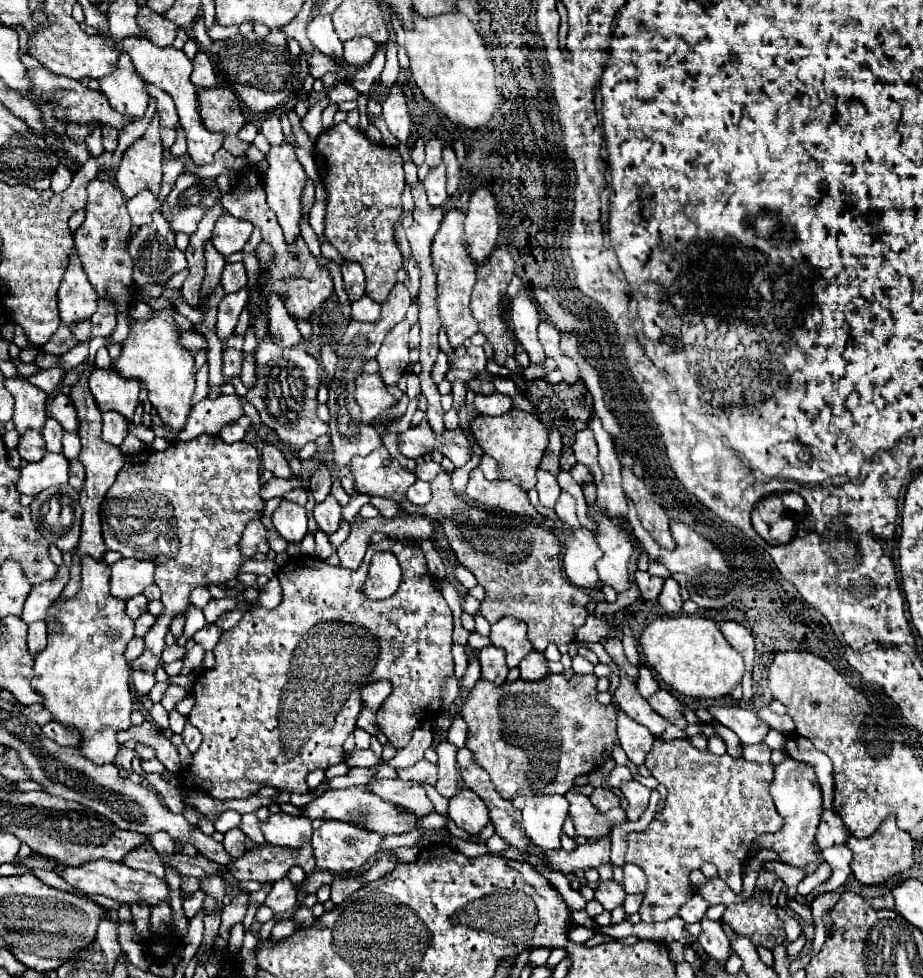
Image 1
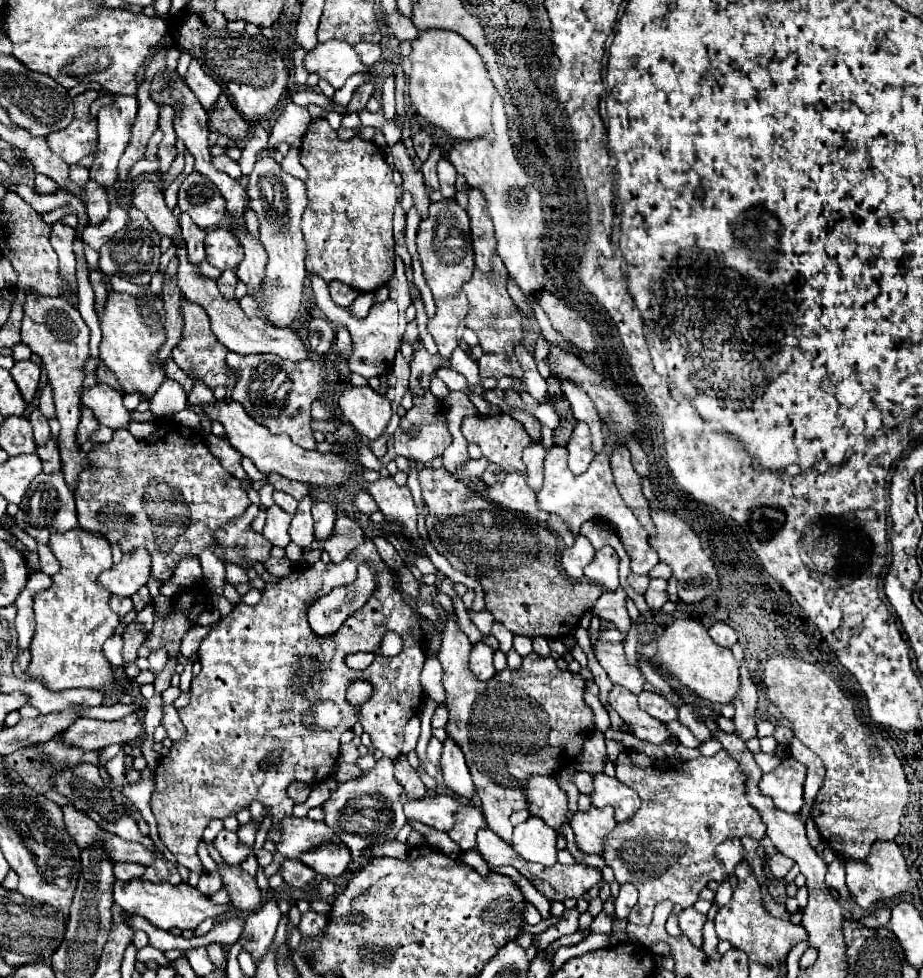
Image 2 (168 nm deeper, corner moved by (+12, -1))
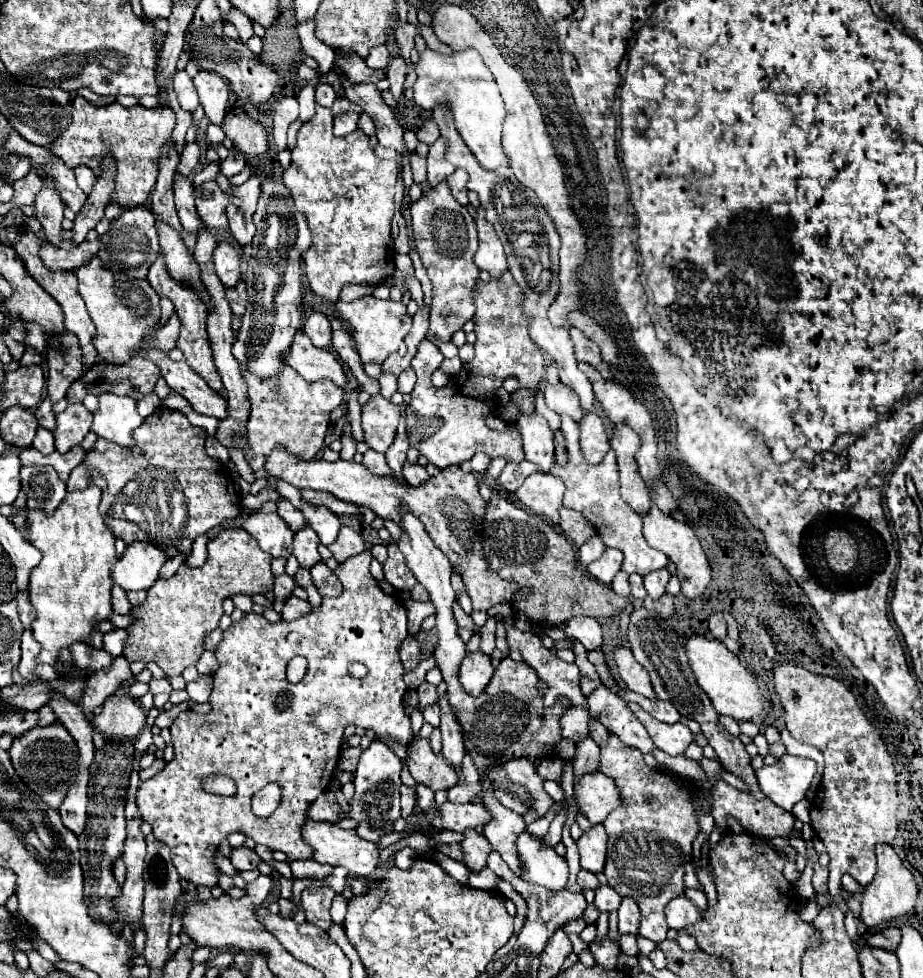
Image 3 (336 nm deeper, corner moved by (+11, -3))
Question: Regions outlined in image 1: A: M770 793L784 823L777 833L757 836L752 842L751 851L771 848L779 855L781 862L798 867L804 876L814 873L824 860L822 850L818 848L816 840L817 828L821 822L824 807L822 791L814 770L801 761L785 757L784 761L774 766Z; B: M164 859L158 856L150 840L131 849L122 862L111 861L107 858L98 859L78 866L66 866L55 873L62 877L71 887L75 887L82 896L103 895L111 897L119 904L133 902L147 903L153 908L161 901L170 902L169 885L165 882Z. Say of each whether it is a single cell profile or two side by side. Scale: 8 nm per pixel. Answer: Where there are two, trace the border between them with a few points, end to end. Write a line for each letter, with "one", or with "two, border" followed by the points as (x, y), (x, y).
A: one
B: two, border (121, 862), (124, 862), (131, 868), (152, 872), (164, 880)

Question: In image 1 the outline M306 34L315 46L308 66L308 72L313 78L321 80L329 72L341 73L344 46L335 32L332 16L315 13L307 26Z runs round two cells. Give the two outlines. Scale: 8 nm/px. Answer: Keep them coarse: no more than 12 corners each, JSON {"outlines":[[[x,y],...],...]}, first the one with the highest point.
{"outlines":[[[315,13],[306,34],[320,53],[344,63],[332,16]],[[315,49],[308,72],[321,80],[329,72],[341,73],[343,65]]]}

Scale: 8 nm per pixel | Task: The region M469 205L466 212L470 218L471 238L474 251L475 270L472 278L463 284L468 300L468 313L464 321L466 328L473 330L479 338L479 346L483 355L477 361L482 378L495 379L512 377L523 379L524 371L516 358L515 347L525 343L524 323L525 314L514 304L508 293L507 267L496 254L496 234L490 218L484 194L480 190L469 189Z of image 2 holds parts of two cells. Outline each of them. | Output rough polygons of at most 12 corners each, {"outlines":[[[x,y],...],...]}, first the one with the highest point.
{"outlines":[[[469,189],[475,266],[492,270],[494,224],[484,194]],[[499,255],[463,284],[482,378],[523,379],[525,314]]]}

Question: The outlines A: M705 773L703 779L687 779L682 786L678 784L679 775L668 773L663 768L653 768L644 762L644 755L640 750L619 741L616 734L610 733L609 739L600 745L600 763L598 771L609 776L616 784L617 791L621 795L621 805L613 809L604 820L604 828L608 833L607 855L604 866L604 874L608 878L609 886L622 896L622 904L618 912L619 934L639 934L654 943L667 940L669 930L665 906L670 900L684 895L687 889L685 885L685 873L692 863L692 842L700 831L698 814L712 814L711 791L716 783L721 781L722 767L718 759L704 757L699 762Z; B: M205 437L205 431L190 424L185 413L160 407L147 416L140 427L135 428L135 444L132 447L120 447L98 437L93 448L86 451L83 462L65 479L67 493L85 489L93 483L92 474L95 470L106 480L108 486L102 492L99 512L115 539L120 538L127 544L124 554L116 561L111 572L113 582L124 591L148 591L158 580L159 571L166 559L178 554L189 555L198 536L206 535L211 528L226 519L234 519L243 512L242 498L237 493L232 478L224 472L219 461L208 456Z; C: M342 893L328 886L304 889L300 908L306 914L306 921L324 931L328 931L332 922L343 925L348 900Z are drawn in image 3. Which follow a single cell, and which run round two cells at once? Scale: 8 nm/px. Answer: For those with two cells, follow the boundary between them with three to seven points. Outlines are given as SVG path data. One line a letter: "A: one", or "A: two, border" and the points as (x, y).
A: two, border (622, 897), (628, 895), (639, 908), (640, 917), (637, 933)
B: two, border (127, 545), (134, 541), (147, 541), (159, 547), (167, 558)
C: two, border (337, 892), (330, 903), (330, 918), (333, 921)

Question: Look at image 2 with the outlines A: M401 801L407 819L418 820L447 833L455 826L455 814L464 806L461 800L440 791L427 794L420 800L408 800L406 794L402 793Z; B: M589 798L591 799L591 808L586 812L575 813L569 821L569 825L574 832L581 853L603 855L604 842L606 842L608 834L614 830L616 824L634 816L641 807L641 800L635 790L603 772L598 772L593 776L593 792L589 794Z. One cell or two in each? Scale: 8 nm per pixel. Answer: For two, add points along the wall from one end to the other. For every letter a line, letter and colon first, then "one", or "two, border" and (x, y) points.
A: one
B: two, border (592, 805), (597, 808), (609, 807), (614, 819), (618, 822)

